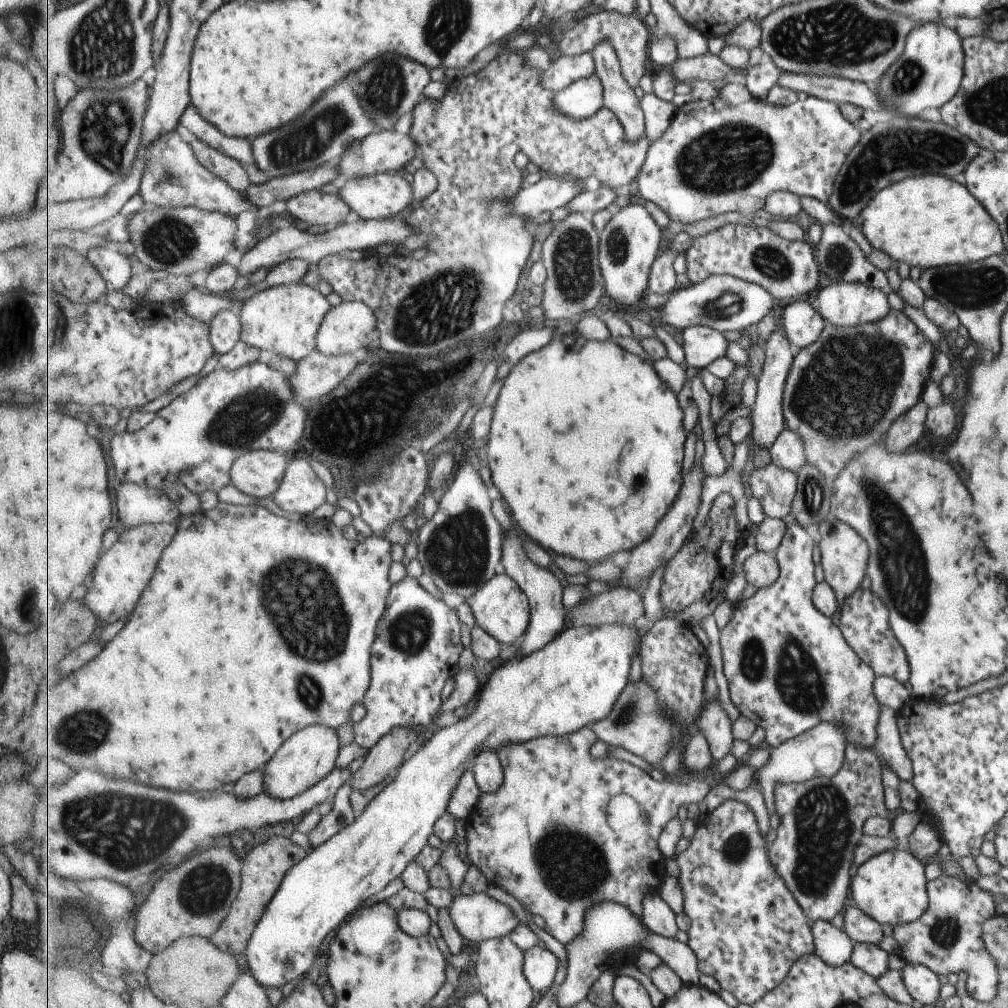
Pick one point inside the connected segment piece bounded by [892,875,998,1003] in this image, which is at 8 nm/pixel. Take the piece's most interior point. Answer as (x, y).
(946, 938)

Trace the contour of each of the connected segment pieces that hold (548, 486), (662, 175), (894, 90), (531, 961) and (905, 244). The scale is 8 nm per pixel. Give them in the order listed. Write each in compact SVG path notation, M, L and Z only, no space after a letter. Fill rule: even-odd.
M573 332L571 335L557 336L555 337L545 348L540 351L528 354L524 356L515 366L511 368L510 373L503 380L502 388L500 390L499 396L495 402L494 415L492 420L492 431L487 440L487 445L485 447L485 458L488 460L489 468L491 470L491 479L495 480L493 482L496 488L499 488L501 496L505 496L505 500L509 502L511 506L511 512L513 512L513 518L515 522L521 526L521 530L531 536L532 540L539 543L545 550L549 550L553 555L563 554L563 556L571 556L571 558L576 558L579 560L584 560L588 564L595 563L596 561L603 561L615 552L621 552L621 550L632 551L637 545L645 542L655 531L656 526L661 522L661 519L668 514L669 510L673 508L675 502L677 502L682 487L684 486L684 477L681 476L683 472L683 460L685 460L685 442L687 442L687 434L685 434L685 426L683 426L683 410L679 406L679 400L677 400L677 394L655 374L655 368L653 368L653 363L647 362L647 360L641 360L639 356L631 354L621 348L619 344L615 344L613 340L611 341L596 341L589 340L584 336L581 336L577 332Z
M720 96L713 100L691 100L678 108L667 132L650 146L638 176L638 190L645 199L657 204L669 220L684 224L719 214L727 216L731 212L753 216L764 208L767 197L777 191L791 191L826 204L832 181L858 138L855 126L841 116L833 101L807 97L802 102L774 106L753 98L738 107L730 107Z
M941 21L934 23L924 22L917 28L908 32L904 40L904 47L899 58L889 66L881 75L878 84L873 87L876 95L880 98L880 103L884 106L886 112L893 111L895 116L905 115L906 117L921 114L926 108L939 108L944 102L947 102L959 88L959 81L962 77L962 66L964 65L964 56L962 49L962 40L957 31L944 26Z
M537 945L536 947L531 947L528 951L524 953L525 964L524 973L528 977L528 981L532 984L532 987L537 990L537 992L545 992L551 987L555 986L553 980L557 976L557 968L559 968L559 958L548 950L543 945Z
M941 175L907 177L878 190L847 225L853 225L873 250L885 253L896 263L903 262L921 269L943 265L966 265L991 255L1002 257L1004 246L997 223L961 184Z

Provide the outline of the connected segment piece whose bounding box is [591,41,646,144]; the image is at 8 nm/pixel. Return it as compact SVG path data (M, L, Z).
M609 41L597 43L591 52L596 62L596 75L604 84L604 104L624 125L629 143L638 143L646 134L646 116L635 90L622 73L614 46Z

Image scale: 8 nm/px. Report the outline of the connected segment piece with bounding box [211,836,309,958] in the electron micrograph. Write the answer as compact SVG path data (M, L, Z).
M281 836L271 837L268 841L257 845L243 859L243 880L237 900L233 903L227 918L221 924L219 930L213 934L211 940L225 952L232 953L234 957L241 958L252 939L256 926L264 916L269 903L280 890L285 875L301 862L309 851L301 848L289 838Z

